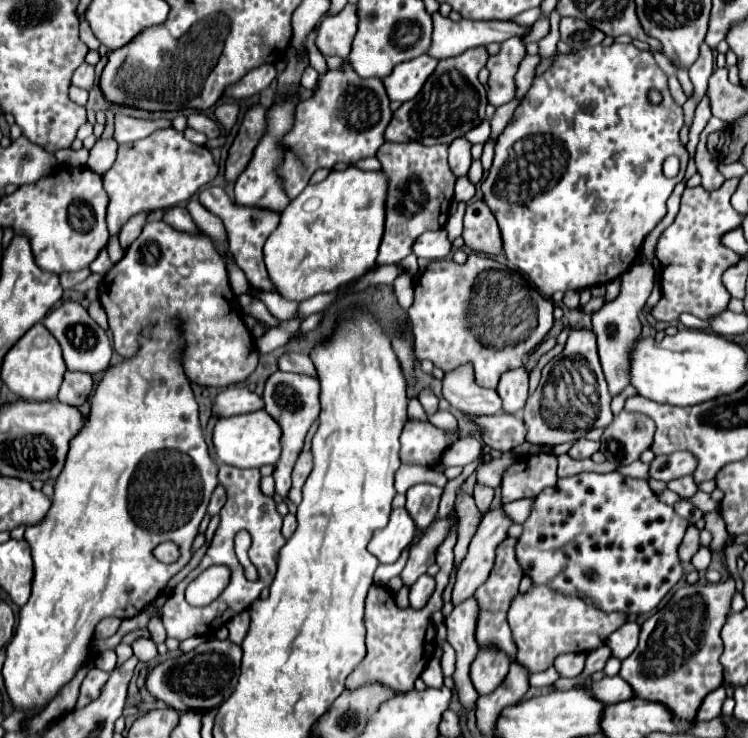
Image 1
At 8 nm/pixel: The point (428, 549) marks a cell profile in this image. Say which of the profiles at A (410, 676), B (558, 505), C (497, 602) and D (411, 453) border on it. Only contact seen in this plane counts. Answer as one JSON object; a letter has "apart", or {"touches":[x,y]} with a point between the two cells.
{"A":{"touches":[442,540]},"B":"apart","C":"apart","D":"apart"}

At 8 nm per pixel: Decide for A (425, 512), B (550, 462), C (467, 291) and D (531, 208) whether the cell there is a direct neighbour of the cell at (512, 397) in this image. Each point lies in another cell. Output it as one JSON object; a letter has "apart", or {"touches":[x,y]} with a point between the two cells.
{"A":"apart","B":"apart","C":{"touches":[504,372]},"D":"apart"}

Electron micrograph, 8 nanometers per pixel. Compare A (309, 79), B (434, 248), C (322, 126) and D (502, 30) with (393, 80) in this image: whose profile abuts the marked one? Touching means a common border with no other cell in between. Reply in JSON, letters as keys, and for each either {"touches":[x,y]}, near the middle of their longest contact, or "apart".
{"A":"apart","B":"apart","C":{"touches":[385,91]},"D":{"touches":[432,56]}}

